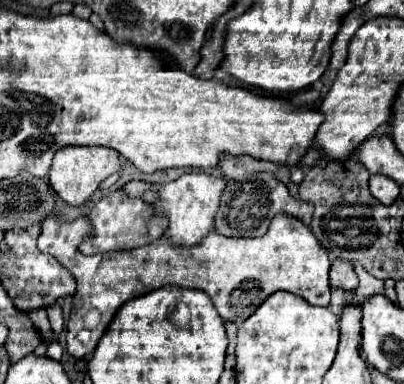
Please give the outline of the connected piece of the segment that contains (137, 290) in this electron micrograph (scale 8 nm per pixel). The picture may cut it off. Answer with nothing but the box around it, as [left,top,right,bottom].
[39,216,331,358]

